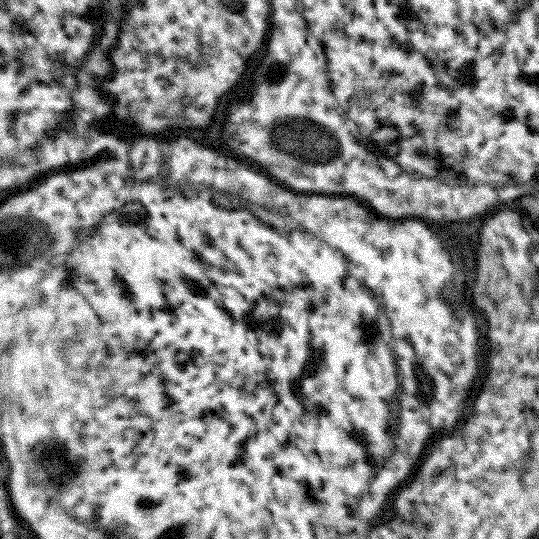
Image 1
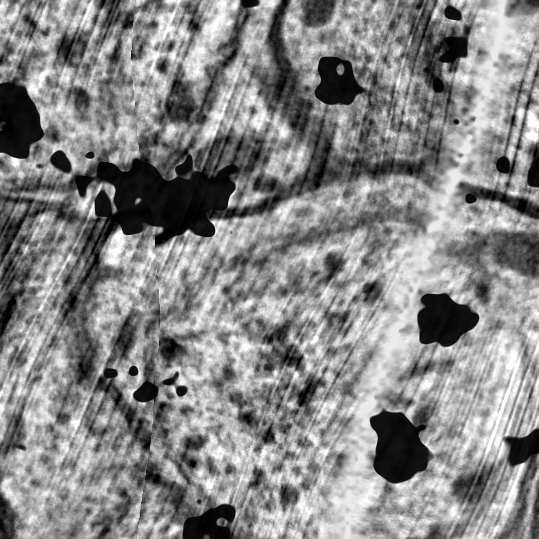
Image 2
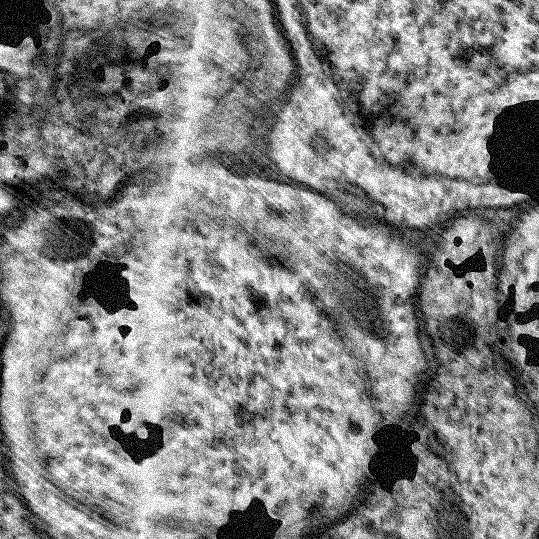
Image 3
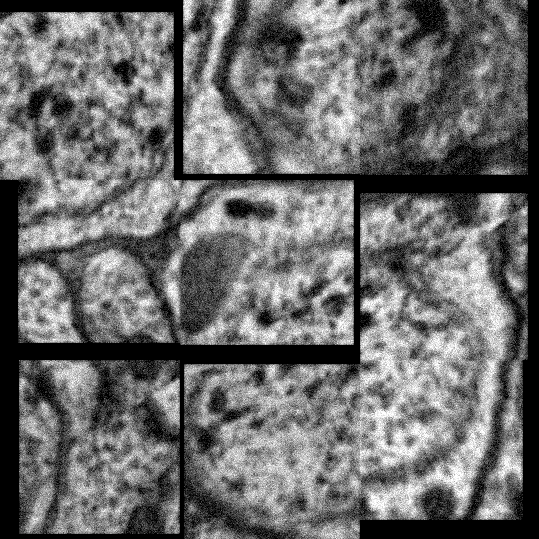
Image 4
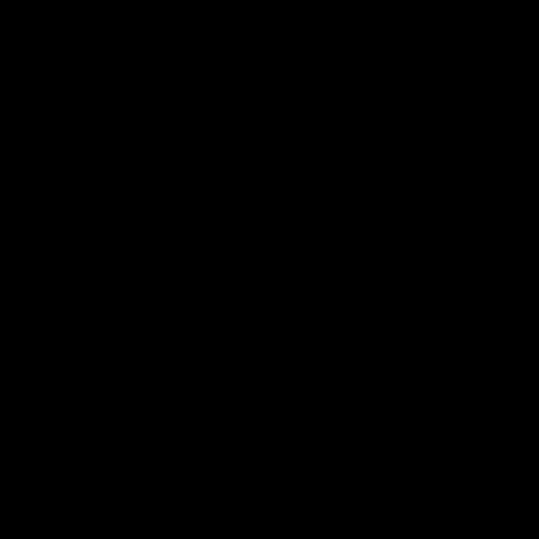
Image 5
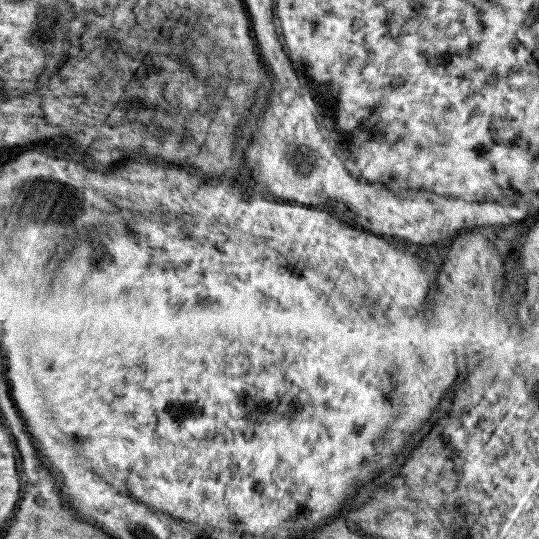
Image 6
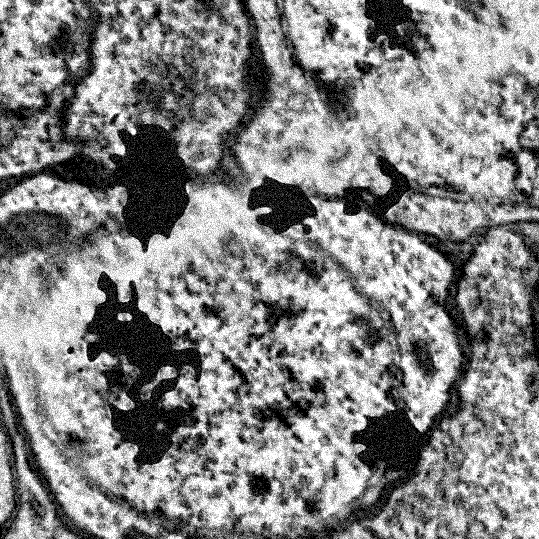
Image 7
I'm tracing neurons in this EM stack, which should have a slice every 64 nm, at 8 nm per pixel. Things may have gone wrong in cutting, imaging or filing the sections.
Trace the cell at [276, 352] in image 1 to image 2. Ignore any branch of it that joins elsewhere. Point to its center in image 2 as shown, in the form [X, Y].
[337, 412]

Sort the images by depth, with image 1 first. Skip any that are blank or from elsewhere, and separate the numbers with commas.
1, 2, 7, 6, 3, 4

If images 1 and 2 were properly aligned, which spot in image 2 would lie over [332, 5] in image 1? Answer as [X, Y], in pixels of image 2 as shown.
[205, 13]

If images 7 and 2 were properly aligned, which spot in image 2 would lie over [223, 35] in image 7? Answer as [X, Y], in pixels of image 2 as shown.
[305, 36]

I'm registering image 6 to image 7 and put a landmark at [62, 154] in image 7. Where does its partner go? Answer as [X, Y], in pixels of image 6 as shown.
[60, 130]

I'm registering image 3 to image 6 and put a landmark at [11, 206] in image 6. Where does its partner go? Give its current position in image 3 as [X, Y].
[32, 248]

